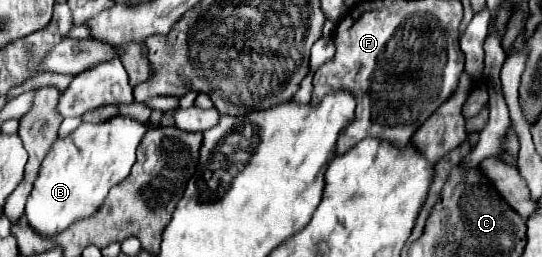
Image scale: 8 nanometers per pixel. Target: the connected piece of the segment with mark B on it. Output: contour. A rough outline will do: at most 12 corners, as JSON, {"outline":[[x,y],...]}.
{"outline":[[83,122],[47,152],[25,216],[55,236],[129,176],[147,128]]}

